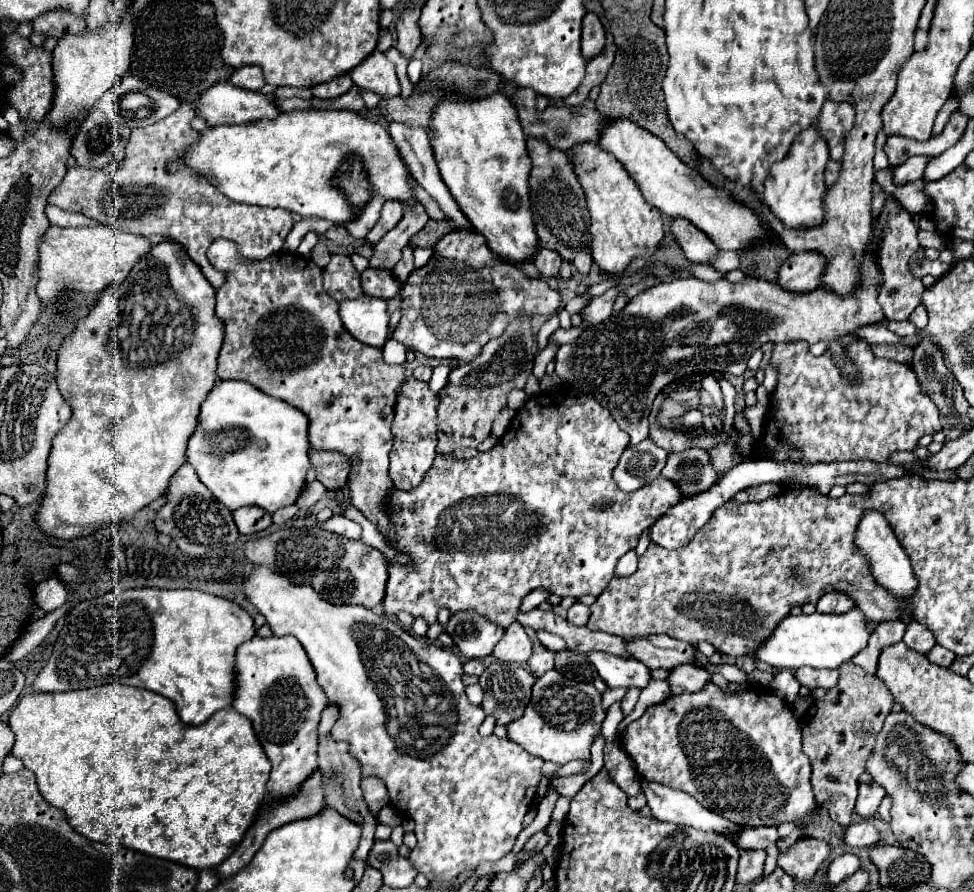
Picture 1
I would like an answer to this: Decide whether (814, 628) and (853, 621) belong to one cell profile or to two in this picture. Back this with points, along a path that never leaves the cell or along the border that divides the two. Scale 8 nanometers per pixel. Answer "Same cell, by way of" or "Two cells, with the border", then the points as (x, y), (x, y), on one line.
Same cell, by way of (817, 633), (836, 636)

